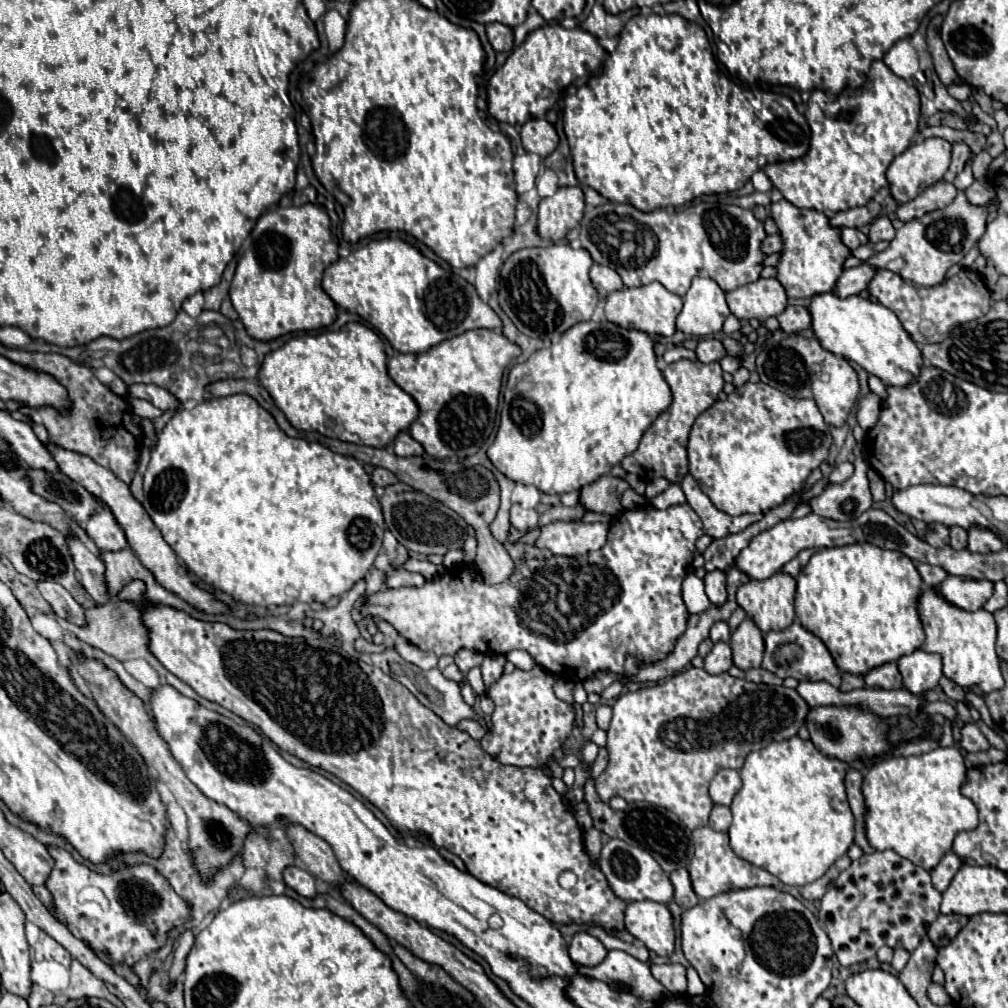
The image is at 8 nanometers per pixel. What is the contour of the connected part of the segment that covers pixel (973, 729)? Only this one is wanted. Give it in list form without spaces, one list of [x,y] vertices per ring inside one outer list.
[[[964,724],[960,730],[960,742],[956,742],[960,748],[964,748],[966,752],[980,752],[980,750],[988,750],[988,740],[984,738],[984,734],[978,730],[976,724]]]

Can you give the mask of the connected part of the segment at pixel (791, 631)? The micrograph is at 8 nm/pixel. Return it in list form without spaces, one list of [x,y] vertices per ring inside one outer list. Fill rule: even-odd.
[[[796,620],[792,626],[788,626],[788,628],[784,628],[784,630],[778,630],[778,632],[768,632],[766,636],[764,636],[764,642],[766,642],[766,646],[770,646],[770,648],[766,648],[766,652],[764,652],[764,662],[762,662],[762,668],[766,668],[768,672],[774,672],[776,676],[780,676],[780,678],[786,678],[786,676],[792,676],[792,678],[796,678],[796,680],[826,680],[826,682],[830,682],[832,686],[840,686],[842,684],[842,676],[840,676],[840,670],[838,670],[838,666],[834,664],[834,658],[830,656],[830,652],[828,652],[828,648],[822,644],[822,640],[820,638],[816,638],[812,632],[808,632],[806,628],[802,628],[802,624]],[[782,642],[796,642],[798,646],[800,646],[800,658],[792,664],[792,666],[788,666],[788,668],[782,668],[782,666],[776,666],[774,662],[772,662],[772,654],[774,654],[774,648],[776,646],[780,646]]]

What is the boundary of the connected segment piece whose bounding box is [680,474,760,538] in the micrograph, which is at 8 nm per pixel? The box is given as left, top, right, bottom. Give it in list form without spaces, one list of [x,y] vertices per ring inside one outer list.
[[[688,474],[682,480],[682,490],[686,494],[686,502],[692,506],[692,510],[698,514],[698,518],[704,524],[704,532],[712,538],[724,538],[728,534],[736,534],[742,532],[744,528],[748,528],[750,524],[754,524],[756,520],[760,520],[760,516],[756,514],[740,514],[740,516],[730,516],[718,508],[714,508],[714,504],[710,502],[710,498],[700,490],[700,486],[696,484],[696,480]]]

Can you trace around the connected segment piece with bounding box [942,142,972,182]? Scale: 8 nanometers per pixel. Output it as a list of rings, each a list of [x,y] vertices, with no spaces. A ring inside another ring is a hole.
[[[954,142],[952,144],[952,164],[950,164],[950,168],[946,170],[946,174],[944,174],[944,182],[952,182],[954,180],[954,176],[964,168],[964,162],[972,156],[972,152],[970,152],[970,148],[964,144],[964,142]]]

